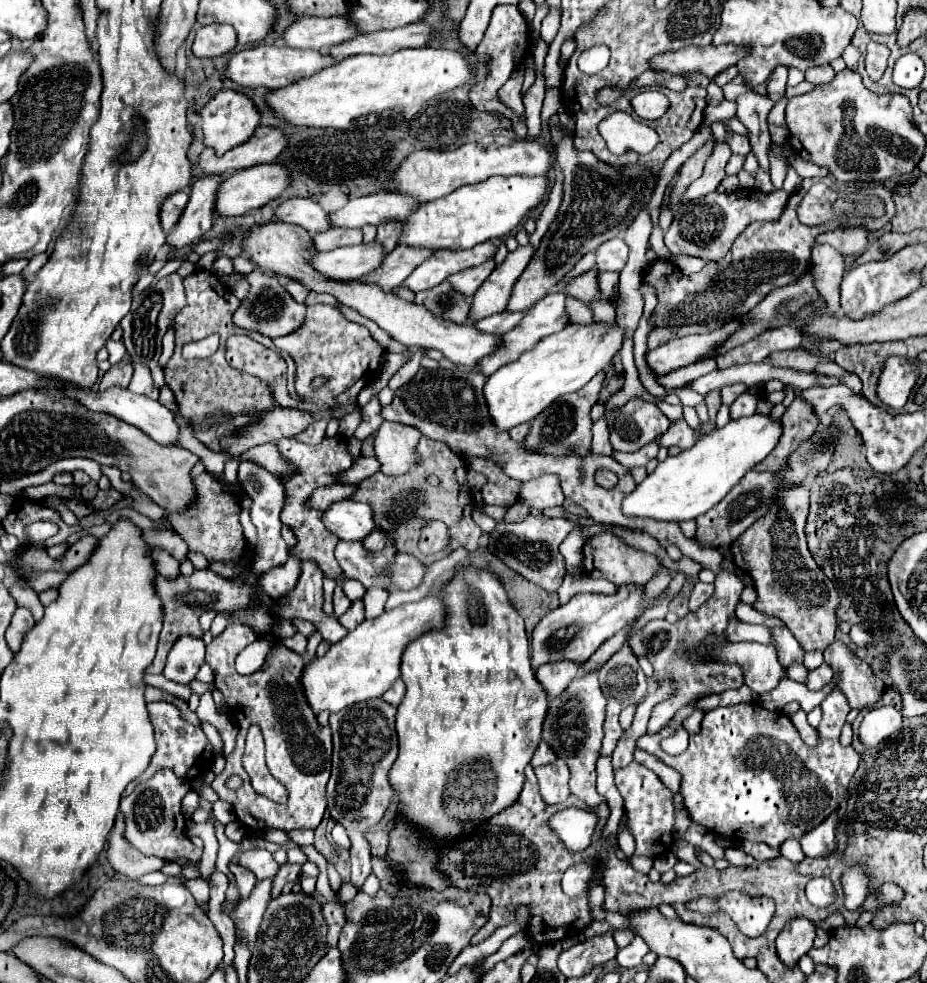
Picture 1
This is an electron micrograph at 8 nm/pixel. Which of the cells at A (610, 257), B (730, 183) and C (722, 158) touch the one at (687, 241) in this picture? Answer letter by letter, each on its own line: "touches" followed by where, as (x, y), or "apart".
A: apart
B: touches (727, 193)
C: touches (697, 197)

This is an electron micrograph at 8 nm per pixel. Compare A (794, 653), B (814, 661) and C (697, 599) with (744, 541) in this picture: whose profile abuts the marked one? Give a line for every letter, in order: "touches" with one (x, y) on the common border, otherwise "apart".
A: touches (794, 637)
B: touches (813, 650)
C: apart

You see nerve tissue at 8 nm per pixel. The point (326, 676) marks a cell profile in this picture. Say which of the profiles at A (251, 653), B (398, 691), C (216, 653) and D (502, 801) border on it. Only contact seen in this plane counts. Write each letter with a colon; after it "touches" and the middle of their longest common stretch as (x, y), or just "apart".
A: apart
B: touches (389, 687)
C: touches (303, 690)
D: touches (424, 634)

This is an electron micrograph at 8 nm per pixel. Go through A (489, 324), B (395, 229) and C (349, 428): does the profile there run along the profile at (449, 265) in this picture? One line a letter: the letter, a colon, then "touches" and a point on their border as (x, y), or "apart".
A: apart
B: apart
C: apart

